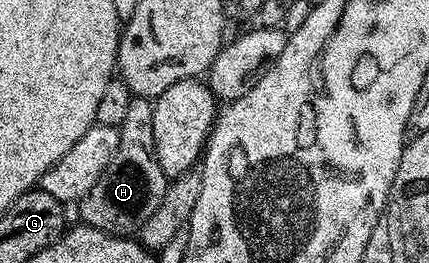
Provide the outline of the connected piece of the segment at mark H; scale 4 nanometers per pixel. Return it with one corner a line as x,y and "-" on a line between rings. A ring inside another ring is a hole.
135,96
132,100
128,113
124,115
124,124
118,127
120,144
116,148
116,156
112,156
108,168
104,168
96,188
92,188
92,192
88,192
88,196
78,203
85,225
100,228
109,234
134,236
141,231
144,220
156,212
160,200
164,200
168,179
154,151
153,111
151,99

